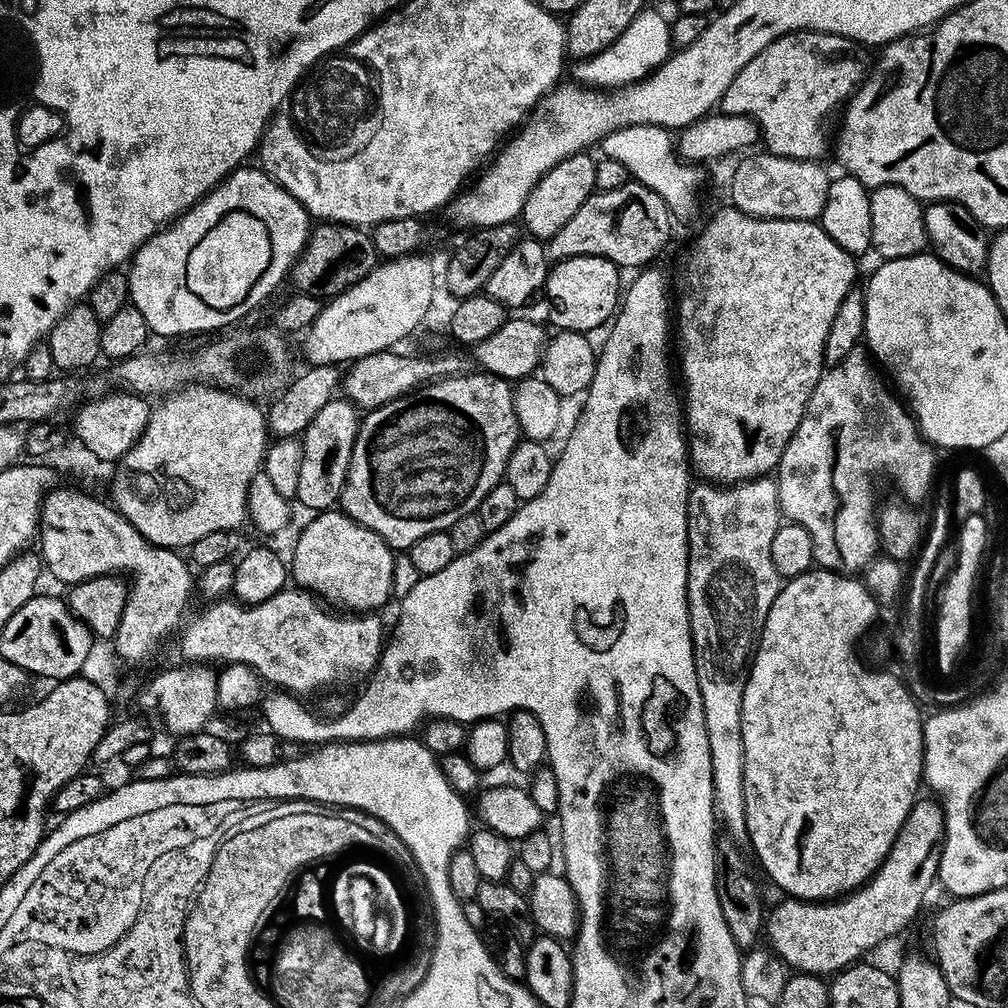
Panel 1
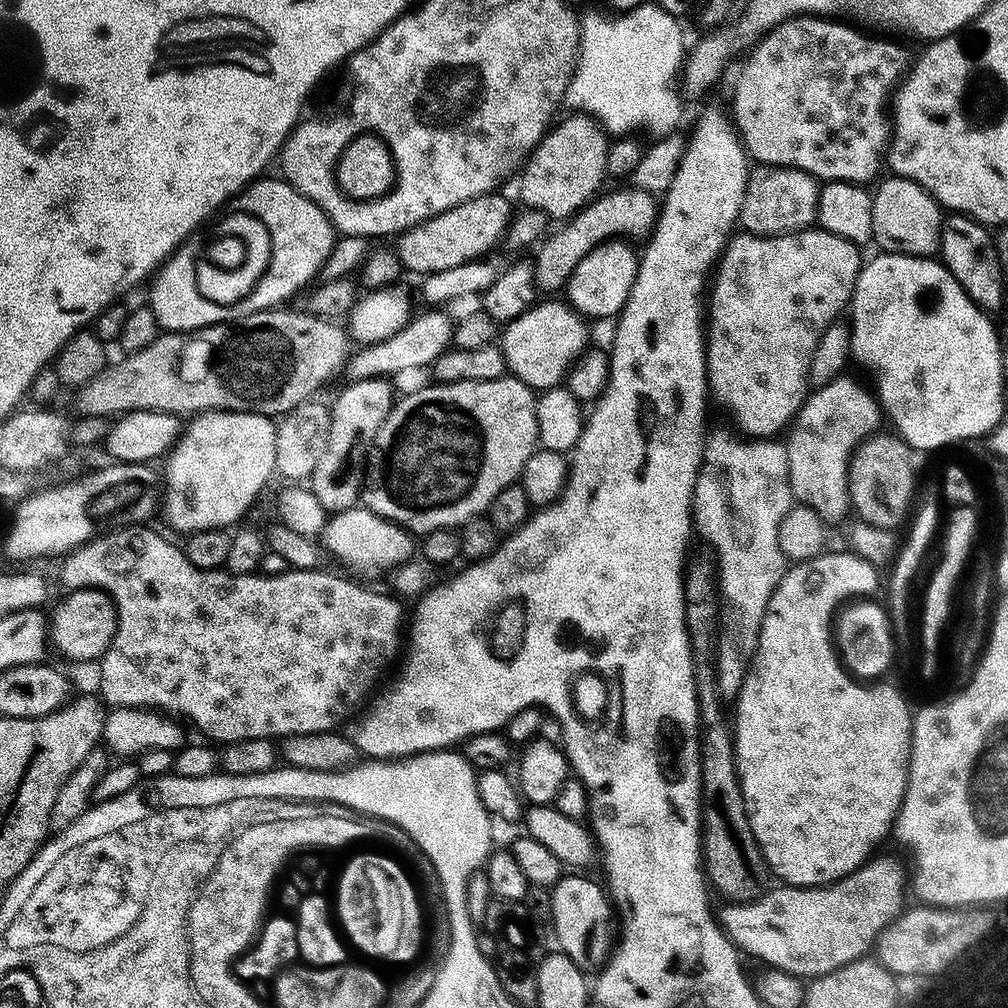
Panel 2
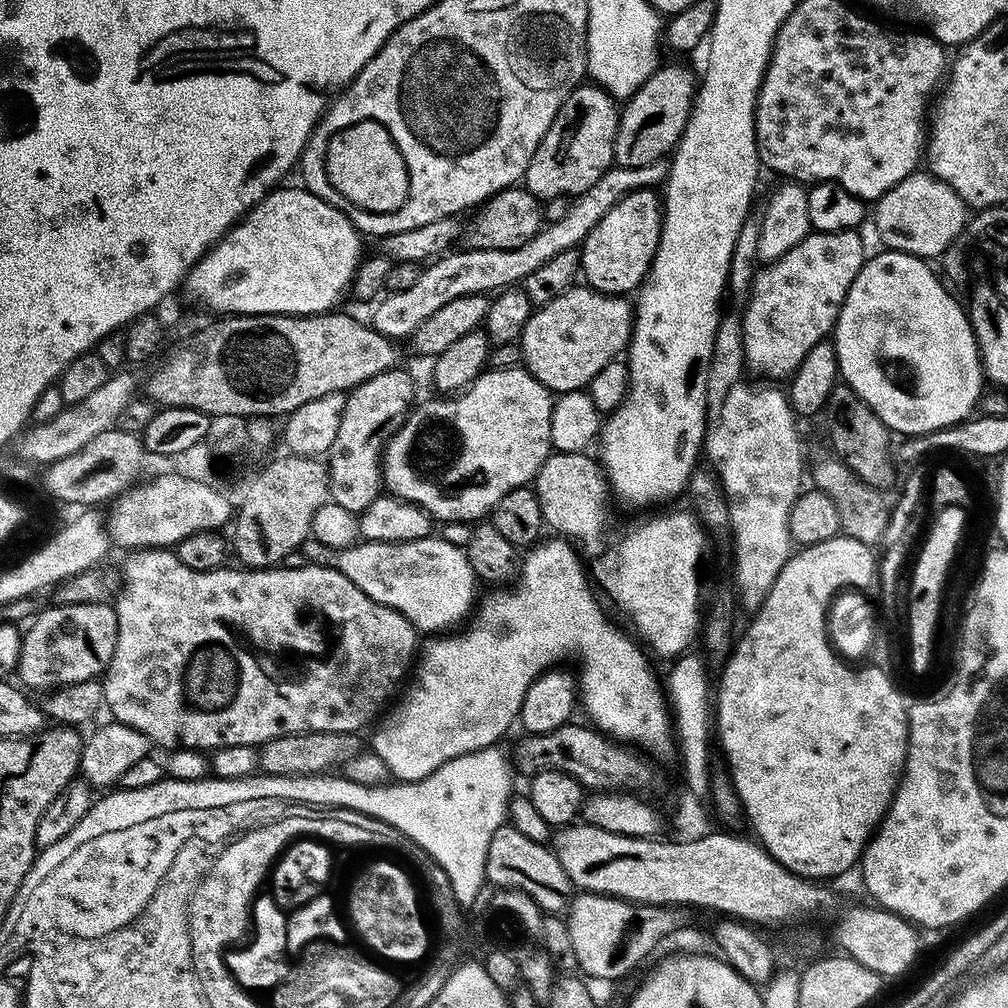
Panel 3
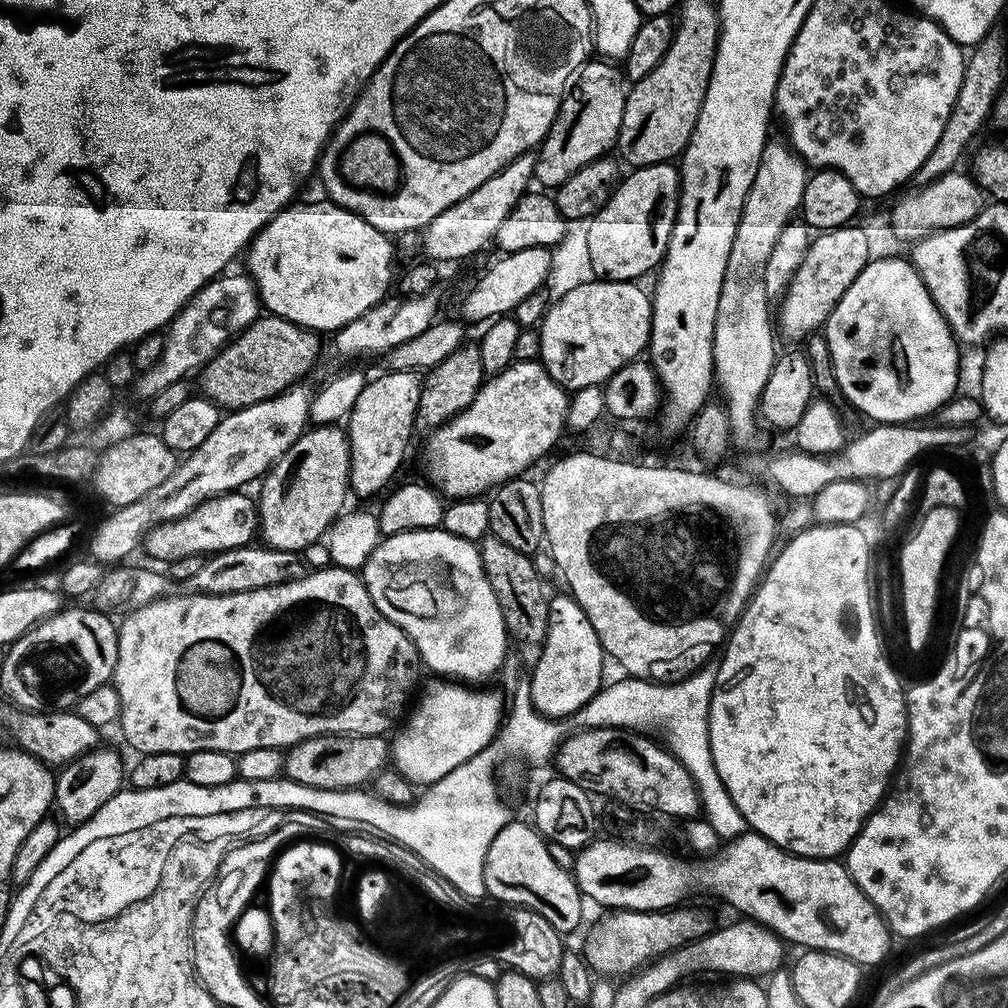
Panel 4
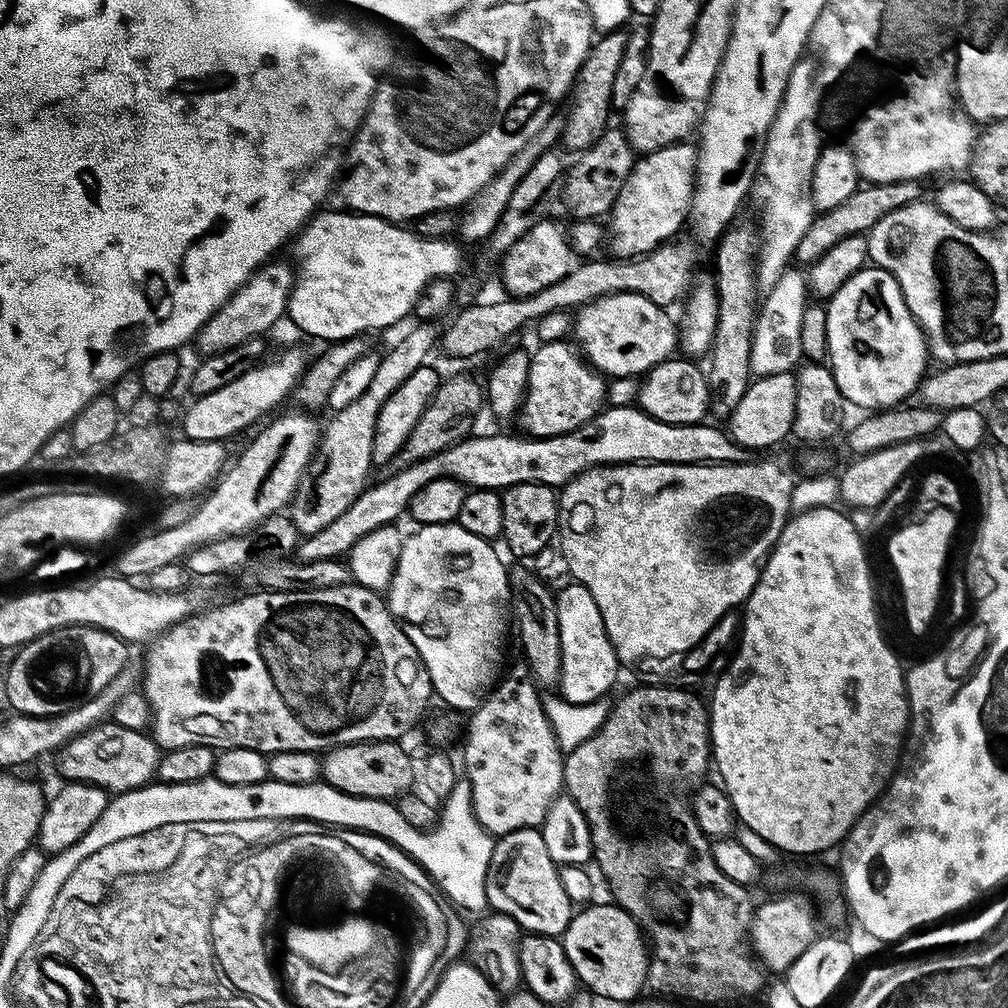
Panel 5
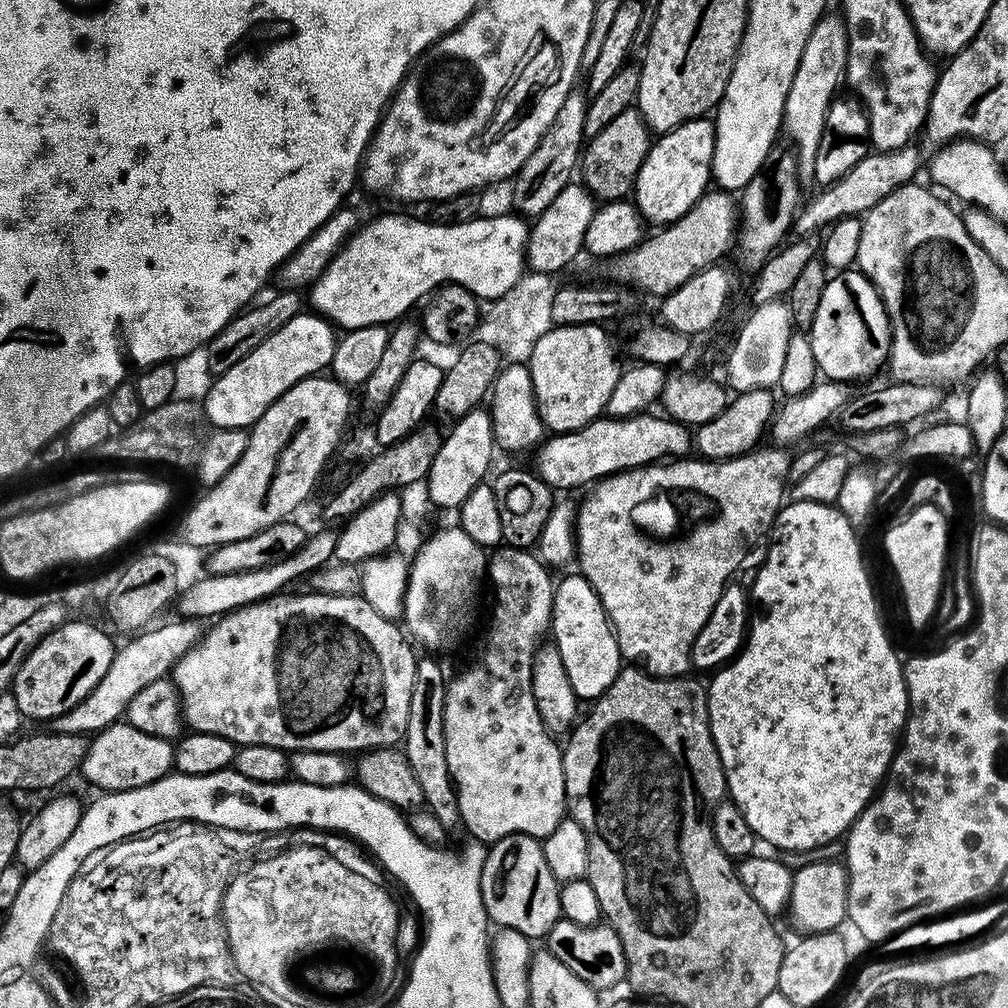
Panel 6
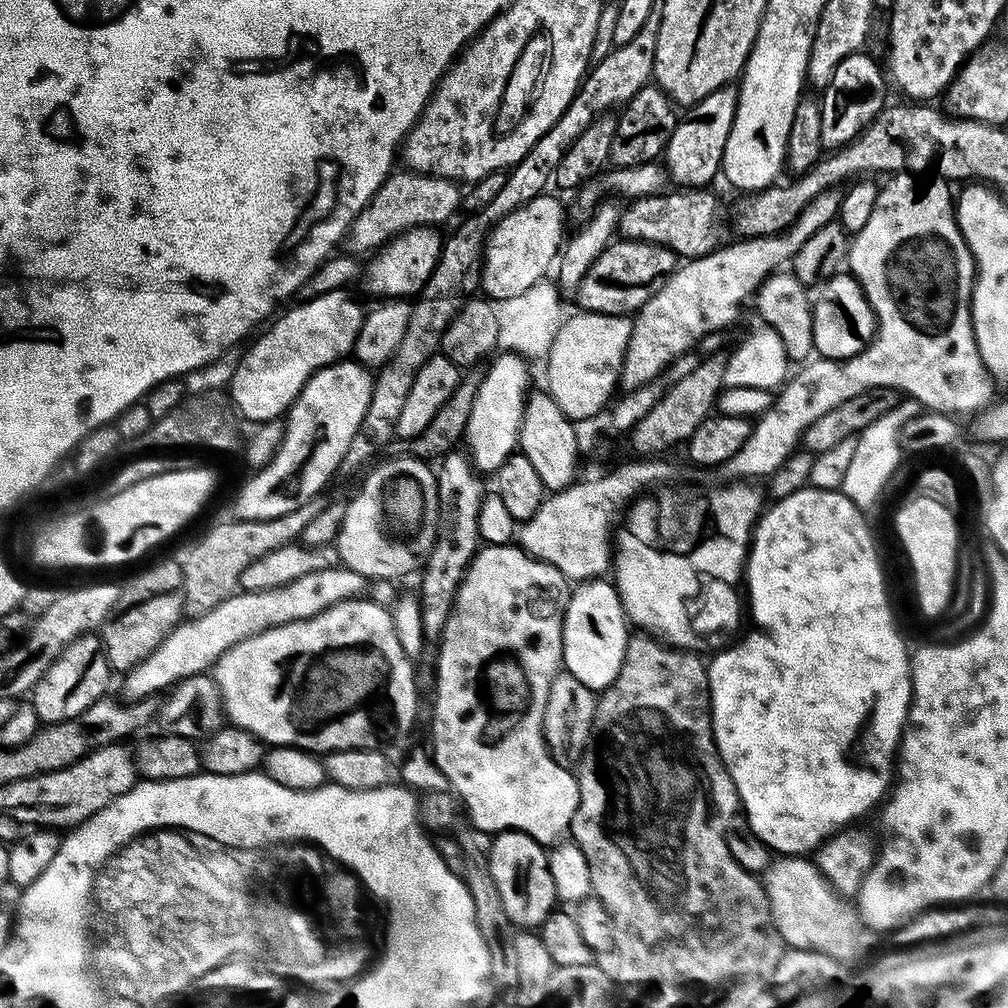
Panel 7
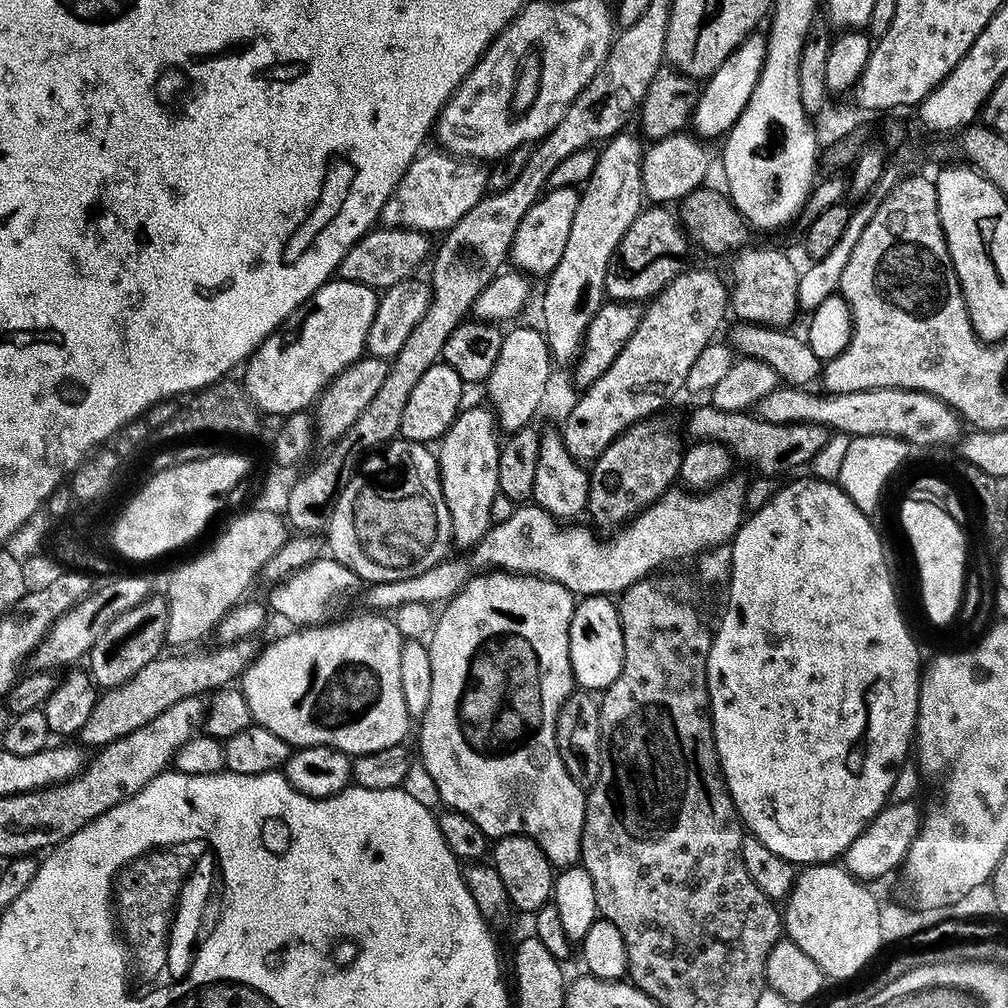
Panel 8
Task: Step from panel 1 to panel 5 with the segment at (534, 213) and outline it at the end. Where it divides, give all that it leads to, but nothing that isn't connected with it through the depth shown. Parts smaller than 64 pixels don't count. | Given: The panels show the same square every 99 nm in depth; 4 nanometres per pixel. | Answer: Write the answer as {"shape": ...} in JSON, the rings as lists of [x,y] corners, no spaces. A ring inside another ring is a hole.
{"shape":[[[622,30],[601,35],[593,43],[580,71],[576,74],[574,87],[570,92],[572,105],[566,108],[565,134],[562,139],[563,147],[568,147],[572,154],[587,150],[594,142],[598,142],[598,138],[602,138],[602,134],[610,127],[611,120],[608,119],[614,114],[614,78],[622,62],[622,53],[627,41],[627,33]]]}

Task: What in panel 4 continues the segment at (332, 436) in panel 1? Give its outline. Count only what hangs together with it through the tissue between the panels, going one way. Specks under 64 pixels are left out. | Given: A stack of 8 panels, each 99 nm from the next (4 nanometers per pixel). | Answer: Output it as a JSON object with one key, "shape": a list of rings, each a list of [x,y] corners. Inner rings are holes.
{"shape":[[[388,370],[385,373],[385,376],[380,376],[377,380],[369,379],[365,383],[362,394],[358,394],[358,402],[354,402],[352,413],[346,421],[350,446],[348,486],[355,495],[357,492],[360,496],[376,496],[393,483],[391,480],[395,478],[396,471],[404,460],[408,439],[414,435],[416,427],[421,377],[414,372]]]}

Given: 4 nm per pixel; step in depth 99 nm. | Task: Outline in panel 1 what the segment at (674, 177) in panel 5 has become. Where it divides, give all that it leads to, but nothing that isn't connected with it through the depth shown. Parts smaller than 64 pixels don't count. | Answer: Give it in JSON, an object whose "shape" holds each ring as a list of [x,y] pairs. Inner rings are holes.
{"shape":[[[576,256],[555,261],[548,269],[542,289],[543,295],[548,295],[552,303],[548,316],[553,329],[585,334],[592,334],[595,328],[603,329],[615,317],[622,300],[620,275],[621,269],[604,257]]]}

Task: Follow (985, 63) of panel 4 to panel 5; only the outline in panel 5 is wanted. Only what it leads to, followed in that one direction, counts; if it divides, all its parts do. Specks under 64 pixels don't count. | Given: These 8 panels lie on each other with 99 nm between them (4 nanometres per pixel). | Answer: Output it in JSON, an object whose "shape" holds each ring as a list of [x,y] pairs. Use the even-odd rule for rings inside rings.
{"shape":[[[900,180],[898,183],[867,185],[857,189],[842,206],[813,217],[810,228],[806,230],[806,234],[802,234],[802,242],[798,242],[795,263],[800,266],[811,265],[842,238],[866,234],[886,214],[921,199],[924,194],[922,187],[921,181]]]}

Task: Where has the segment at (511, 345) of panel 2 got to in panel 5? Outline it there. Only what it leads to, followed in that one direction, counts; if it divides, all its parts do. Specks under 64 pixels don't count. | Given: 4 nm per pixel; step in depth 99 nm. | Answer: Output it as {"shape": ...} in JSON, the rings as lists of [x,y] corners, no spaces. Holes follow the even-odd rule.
{"shape":[[[612,292],[575,309],[570,332],[572,336],[576,335],[574,344],[579,355],[597,372],[608,378],[640,378],[669,359],[675,353],[672,351],[677,351],[674,337],[678,328],[668,314],[665,309],[650,302],[650,298],[642,298],[642,294]]]}

